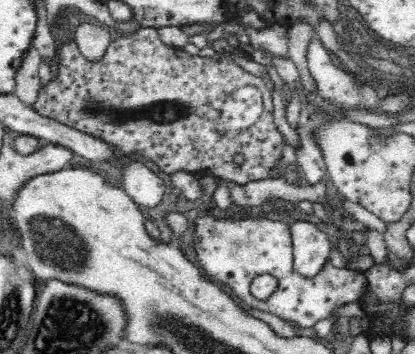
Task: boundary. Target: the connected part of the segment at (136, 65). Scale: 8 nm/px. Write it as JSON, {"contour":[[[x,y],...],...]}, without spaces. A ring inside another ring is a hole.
{"contour":[[[139,28],[110,41],[105,54],[96,61],[85,58],[75,41],[63,44],[56,50],[49,82],[39,86],[37,98],[29,107],[39,116],[51,118],[117,145],[117,149],[125,155],[137,154],[141,158],[145,157],[155,163],[159,170],[171,176],[183,171],[193,174],[195,171],[206,169],[211,175],[243,186],[249,182],[269,178],[268,170],[271,170],[282,156],[284,139],[273,121],[271,95],[262,78],[245,71],[230,57],[220,56],[218,60],[214,60],[191,55],[182,47],[173,47],[163,42],[157,29]],[[245,86],[253,86],[262,92],[264,111],[255,126],[241,132],[237,138],[227,140],[218,134],[214,122],[224,98]],[[237,154],[241,154],[243,158],[241,164],[235,164]]]}

